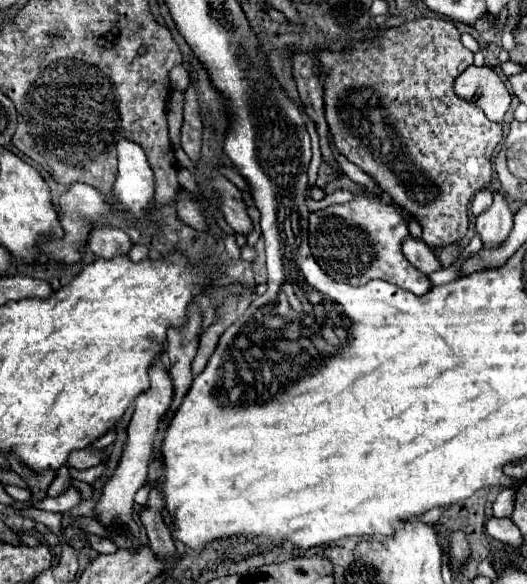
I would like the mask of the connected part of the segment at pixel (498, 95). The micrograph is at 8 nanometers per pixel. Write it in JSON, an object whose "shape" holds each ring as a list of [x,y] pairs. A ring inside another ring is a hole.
{"shape":[[[488,66],[466,68],[458,76],[458,80],[454,84],[454,92],[460,98],[464,98],[466,102],[472,102],[478,108],[482,108],[482,112],[492,122],[502,122],[502,118],[510,106],[510,94],[508,94],[504,82]]]}

